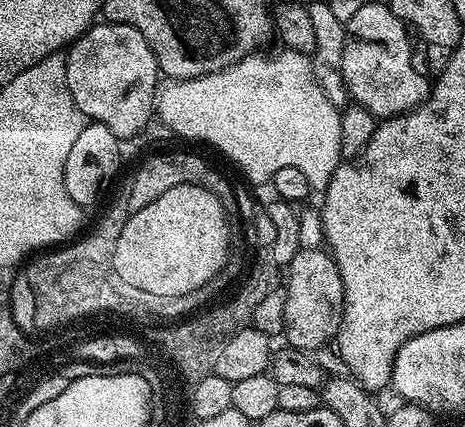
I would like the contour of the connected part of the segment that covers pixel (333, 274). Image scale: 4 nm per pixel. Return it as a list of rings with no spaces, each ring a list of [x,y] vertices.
[[[323,247],[300,249],[285,266],[285,290],[283,328],[286,344],[306,351],[330,346],[336,340],[343,318],[343,284],[335,258]]]

